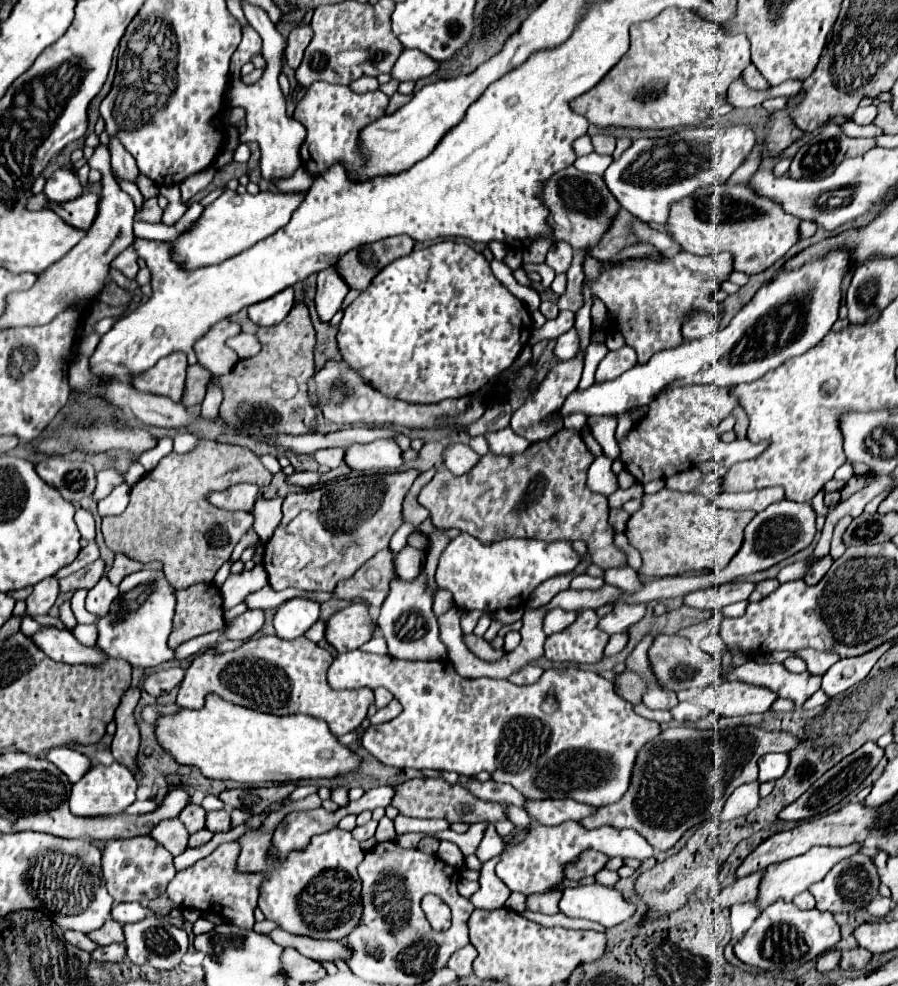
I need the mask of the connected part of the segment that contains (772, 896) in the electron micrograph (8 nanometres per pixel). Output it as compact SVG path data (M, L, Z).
M851 844L845 848L827 848L827 846L815 846L813 850L809 850L803 856L785 860L781 864L773 864L765 870L765 876L761 880L761 888L759 888L759 902L761 908L767 908L769 904L773 904L777 898L783 898L785 902L791 902L799 892L807 890L811 884L819 882L837 862L841 862L843 858L849 858L851 854L857 854L861 848L861 844Z

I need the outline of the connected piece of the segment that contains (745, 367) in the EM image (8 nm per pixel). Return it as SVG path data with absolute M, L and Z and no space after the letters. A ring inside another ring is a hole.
M835 248L827 256L815 258L811 262L805 262L803 266L795 270L783 270L779 272L769 284L763 284L751 302L743 306L735 318L729 322L727 328L719 330L713 336L685 342L677 348L661 350L651 360L643 366L633 366L625 374L621 374L615 380L593 384L587 390L575 390L569 394L565 400L559 416L567 416L571 412L583 412L585 416L605 416L605 414L623 414L629 408L645 406L649 404L655 396L659 396L663 390L671 386L689 386L689 384L715 384L715 386L737 386L741 382L753 382L767 374L769 370L781 366L785 360L795 358L817 346L825 334L831 330L835 320L839 318L839 304L841 304L841 282L845 274L851 272L853 260L851 260L851 250L849 248Z

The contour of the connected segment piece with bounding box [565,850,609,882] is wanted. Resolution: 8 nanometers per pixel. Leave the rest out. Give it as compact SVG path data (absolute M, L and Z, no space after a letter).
M587 850L581 854L581 858L575 862L575 866L569 866L567 868L567 878L569 880L575 880L579 882L581 878L585 876L595 876L605 864L607 864L607 856L601 854L601 852L595 852L595 850Z

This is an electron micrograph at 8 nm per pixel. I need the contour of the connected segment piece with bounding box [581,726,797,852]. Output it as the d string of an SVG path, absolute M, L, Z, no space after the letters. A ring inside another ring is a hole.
M737 726L725 730L697 730L697 728L667 728L653 742L645 744L633 766L631 782L627 792L621 796L619 802L609 806L599 806L597 814L581 820L585 828L599 828L599 826L615 826L615 828L631 828L639 832L653 848L669 850L673 848L679 838L693 826L705 822L715 810L719 812L727 798L733 794L735 788L747 782L757 780L757 760L769 752L785 752L797 748L797 736L783 732L783 730L763 730L759 726Z

